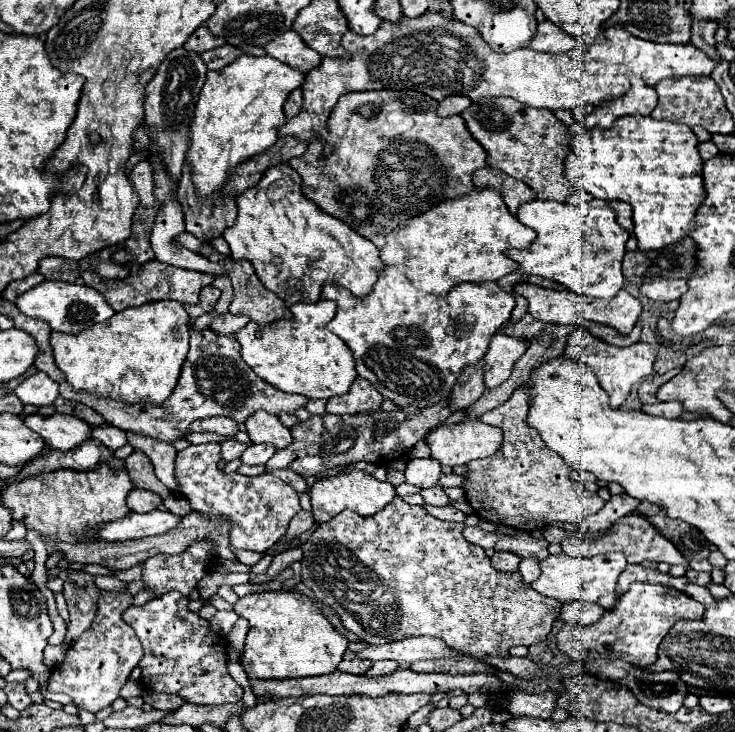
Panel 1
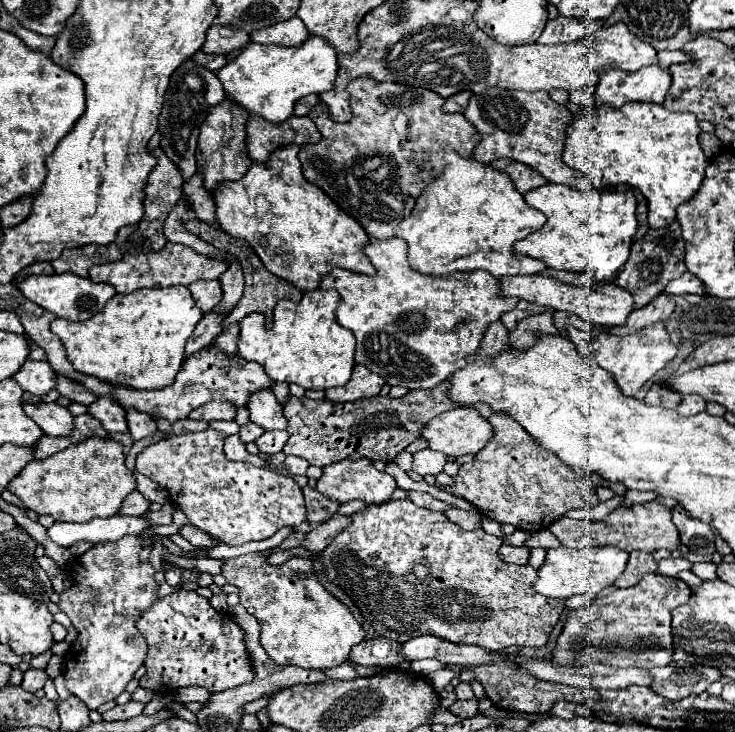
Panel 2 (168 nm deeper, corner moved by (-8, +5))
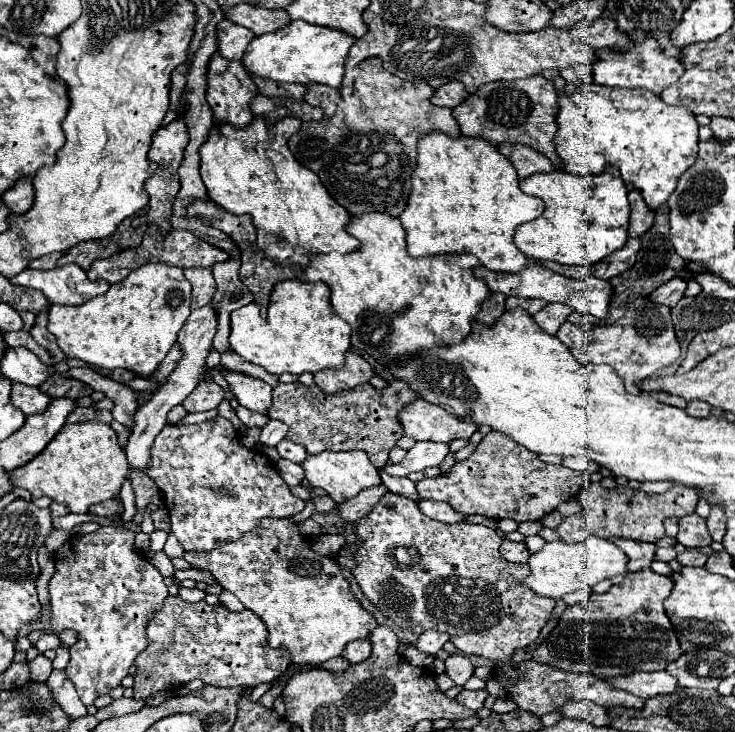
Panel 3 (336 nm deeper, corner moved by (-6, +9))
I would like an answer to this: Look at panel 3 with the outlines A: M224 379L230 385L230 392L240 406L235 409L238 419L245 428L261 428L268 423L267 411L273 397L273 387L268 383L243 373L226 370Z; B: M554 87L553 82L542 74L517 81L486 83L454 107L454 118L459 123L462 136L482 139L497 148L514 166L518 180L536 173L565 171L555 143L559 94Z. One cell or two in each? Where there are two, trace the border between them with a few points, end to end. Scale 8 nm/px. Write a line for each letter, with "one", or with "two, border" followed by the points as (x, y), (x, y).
A: two, border (240, 406), (253, 410), (266, 414)
B: two, border (496, 147), (506, 142), (525, 144), (546, 156), (554, 169)

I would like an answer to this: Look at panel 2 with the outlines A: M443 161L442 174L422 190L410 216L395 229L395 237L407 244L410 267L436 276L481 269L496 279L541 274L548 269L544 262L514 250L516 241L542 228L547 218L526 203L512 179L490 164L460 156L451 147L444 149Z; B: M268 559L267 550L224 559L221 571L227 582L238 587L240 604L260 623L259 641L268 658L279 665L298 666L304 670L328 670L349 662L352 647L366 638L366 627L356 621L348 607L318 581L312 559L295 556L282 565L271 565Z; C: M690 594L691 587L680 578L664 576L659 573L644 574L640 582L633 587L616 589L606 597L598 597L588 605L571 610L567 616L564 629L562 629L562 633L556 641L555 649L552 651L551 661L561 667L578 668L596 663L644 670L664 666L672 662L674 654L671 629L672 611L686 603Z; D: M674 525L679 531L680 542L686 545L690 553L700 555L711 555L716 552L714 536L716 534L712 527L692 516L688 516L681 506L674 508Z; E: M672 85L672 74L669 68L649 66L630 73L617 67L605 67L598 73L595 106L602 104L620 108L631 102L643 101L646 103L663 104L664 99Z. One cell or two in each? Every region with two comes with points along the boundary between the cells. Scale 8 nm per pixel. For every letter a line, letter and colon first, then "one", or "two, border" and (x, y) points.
A: one
B: one
C: one
D: one
E: one

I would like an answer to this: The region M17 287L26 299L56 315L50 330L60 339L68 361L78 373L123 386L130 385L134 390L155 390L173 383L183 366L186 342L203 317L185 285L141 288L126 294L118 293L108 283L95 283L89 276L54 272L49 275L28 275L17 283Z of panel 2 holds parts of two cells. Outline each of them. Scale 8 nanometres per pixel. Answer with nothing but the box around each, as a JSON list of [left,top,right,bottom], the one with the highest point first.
[[17,272,117,321],[50,285,203,390]]

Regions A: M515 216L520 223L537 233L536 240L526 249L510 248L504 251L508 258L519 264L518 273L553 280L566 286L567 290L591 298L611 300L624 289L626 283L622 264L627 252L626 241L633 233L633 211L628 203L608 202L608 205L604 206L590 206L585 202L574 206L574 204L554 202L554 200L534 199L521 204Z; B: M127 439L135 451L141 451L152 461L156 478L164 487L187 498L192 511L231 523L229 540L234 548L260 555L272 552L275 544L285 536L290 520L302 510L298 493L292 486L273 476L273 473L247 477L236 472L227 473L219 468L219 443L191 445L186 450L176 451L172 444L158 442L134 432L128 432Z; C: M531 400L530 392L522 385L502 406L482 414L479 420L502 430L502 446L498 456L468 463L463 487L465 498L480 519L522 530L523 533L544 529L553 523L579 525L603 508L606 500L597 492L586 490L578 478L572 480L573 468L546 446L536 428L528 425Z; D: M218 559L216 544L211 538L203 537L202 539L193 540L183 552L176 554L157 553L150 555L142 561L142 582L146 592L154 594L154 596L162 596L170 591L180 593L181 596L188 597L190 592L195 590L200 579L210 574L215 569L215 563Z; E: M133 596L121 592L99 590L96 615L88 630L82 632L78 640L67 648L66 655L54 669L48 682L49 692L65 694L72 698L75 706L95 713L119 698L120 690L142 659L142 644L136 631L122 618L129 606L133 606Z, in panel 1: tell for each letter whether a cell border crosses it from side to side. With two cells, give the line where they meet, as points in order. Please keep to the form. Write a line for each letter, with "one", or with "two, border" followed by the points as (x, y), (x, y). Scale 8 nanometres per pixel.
A: two, border (608, 204), (614, 211), (616, 222), (630, 233)
B: two, border (178, 451), (175, 455), (175, 471), (179, 482), (176, 490), (177, 493)
C: one
D: one
E: one

